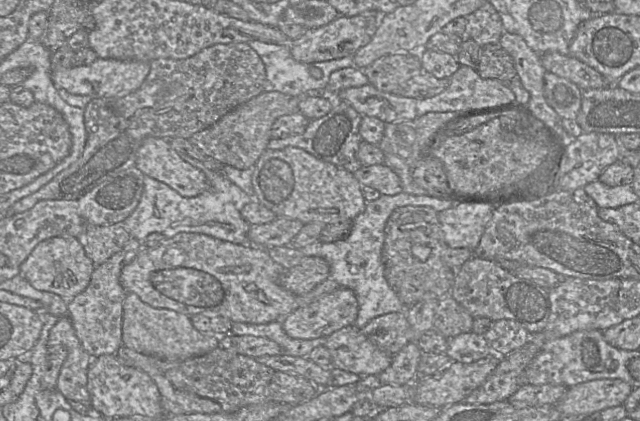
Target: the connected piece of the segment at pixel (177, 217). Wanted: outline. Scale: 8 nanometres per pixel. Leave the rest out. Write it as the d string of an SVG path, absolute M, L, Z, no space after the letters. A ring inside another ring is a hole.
M178 154L184 161L201 170L207 177L210 188L195 197L184 197L165 183L152 177L144 177L144 190L135 210L121 224L132 238L144 246L145 239L153 232L171 238L180 232L205 234L223 241L251 245L247 233L250 224L241 216L241 209L254 199L252 168L239 170L224 165L221 171L207 168L204 163L187 154Z

